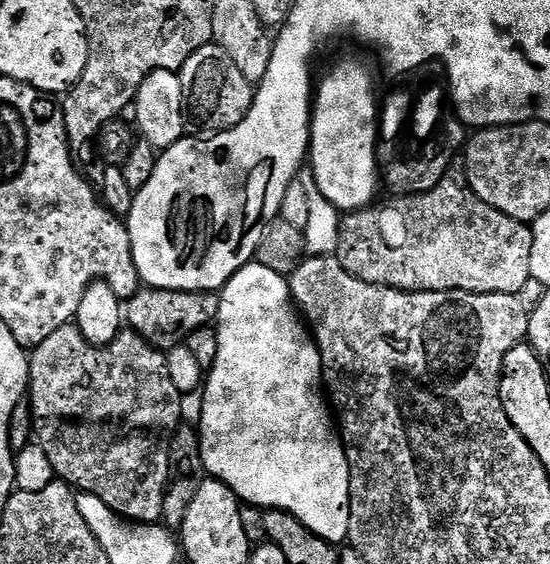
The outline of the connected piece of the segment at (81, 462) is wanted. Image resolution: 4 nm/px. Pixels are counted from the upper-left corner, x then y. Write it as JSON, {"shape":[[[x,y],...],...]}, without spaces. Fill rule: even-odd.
{"shape":[[[71,323],[60,327],[60,331],[48,335],[44,343],[40,343],[29,354],[30,358],[30,384],[28,386],[28,400],[30,410],[34,416],[34,432],[36,444],[44,447],[44,455],[48,455],[48,463],[52,463],[54,475],[57,480],[65,481],[71,489],[78,493],[91,493],[96,495],[109,509],[125,517],[127,521],[135,523],[158,523],[162,521],[162,512],[164,511],[164,495],[166,486],[172,480],[172,470],[170,467],[170,441],[177,431],[182,417],[183,394],[176,391],[172,384],[172,375],[168,375],[168,363],[166,362],[166,353],[163,350],[149,345],[140,334],[133,331],[123,331],[112,339],[112,343],[104,346],[93,345],[80,335],[77,324]]]}

